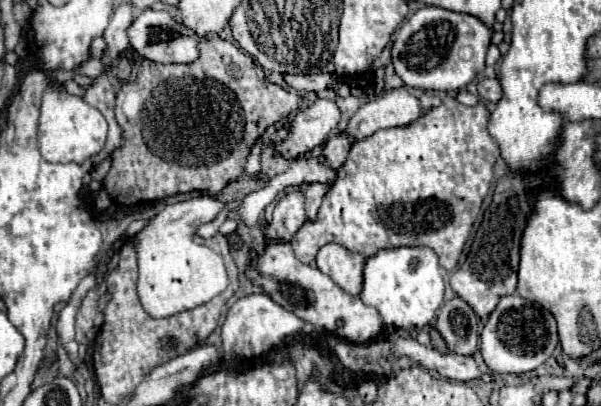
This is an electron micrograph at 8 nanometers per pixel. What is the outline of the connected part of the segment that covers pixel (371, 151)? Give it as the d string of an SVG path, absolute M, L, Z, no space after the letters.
M446 95L440 107L426 111L410 125L378 129L364 141L354 143L346 163L338 169L330 191L324 195L316 219L306 221L292 237L292 249L296 257L304 265L314 265L318 249L326 243L338 243L364 257L372 257L384 247L428 245L438 253L440 265L446 271L454 271L464 243L472 231L472 223L490 191L492 167L500 157L500 149L486 127L488 119L490 113L484 103L466 107L452 95Z

